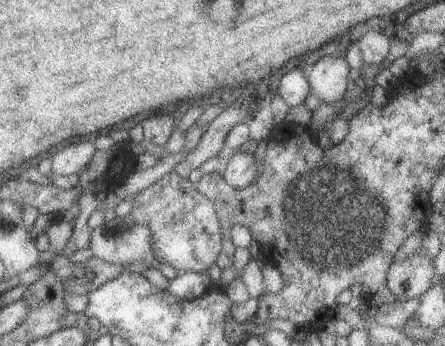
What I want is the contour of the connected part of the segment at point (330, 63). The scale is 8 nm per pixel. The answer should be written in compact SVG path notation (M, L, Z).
M338 55L324 56L309 70L313 92L322 103L343 102L349 85L349 64Z

